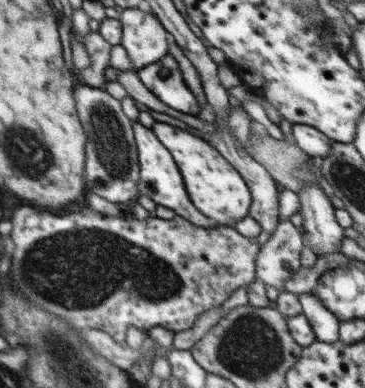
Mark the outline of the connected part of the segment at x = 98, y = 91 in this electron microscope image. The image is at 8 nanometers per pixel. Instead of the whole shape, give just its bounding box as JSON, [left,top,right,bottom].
[73,84,140,203]

